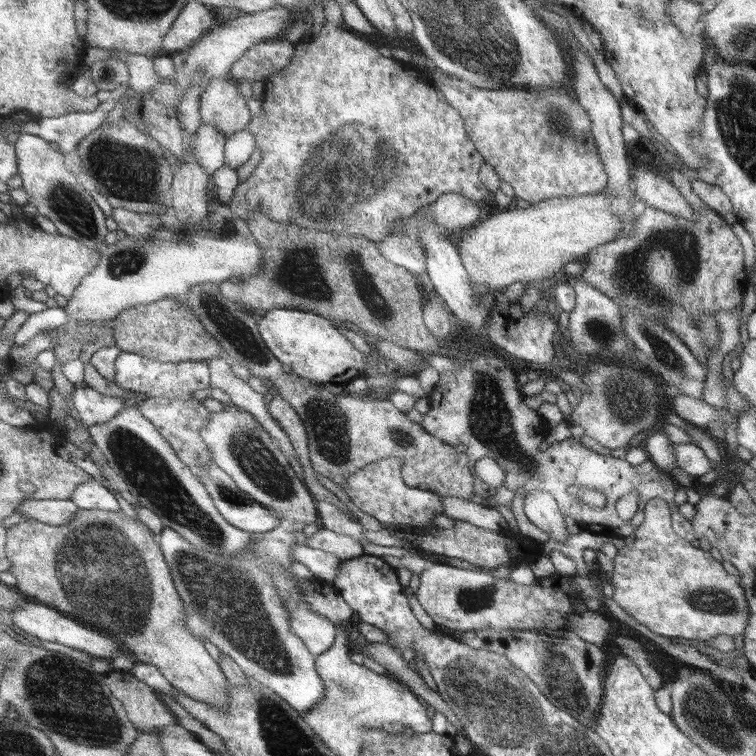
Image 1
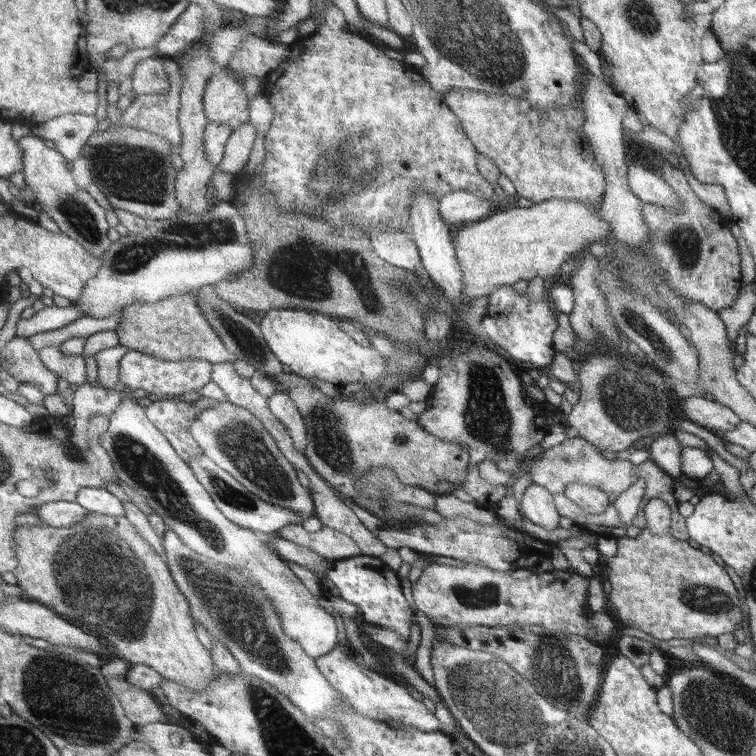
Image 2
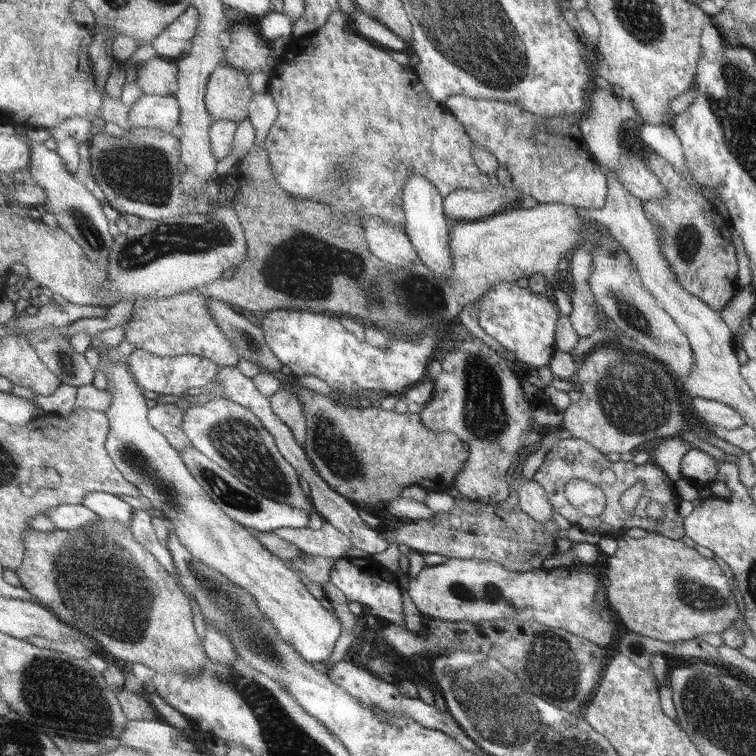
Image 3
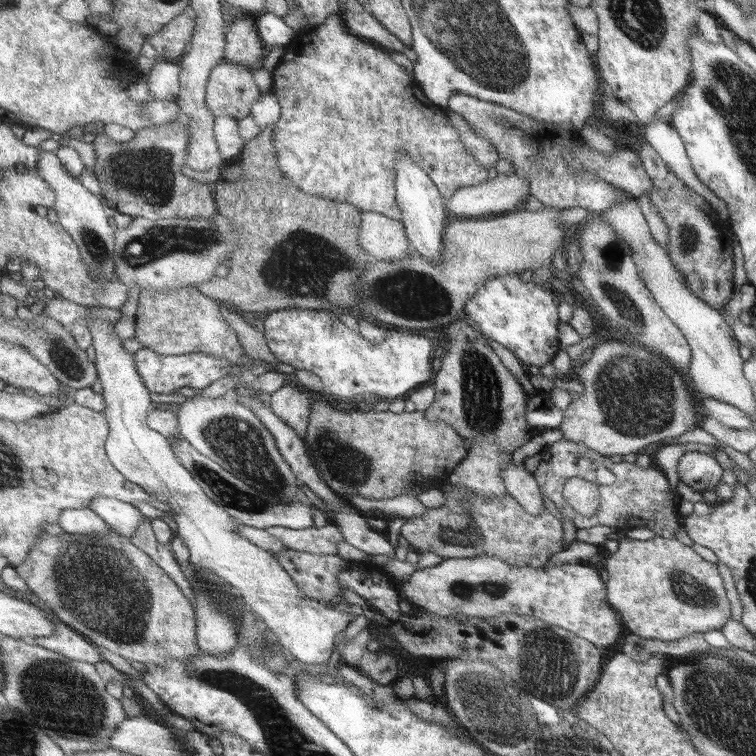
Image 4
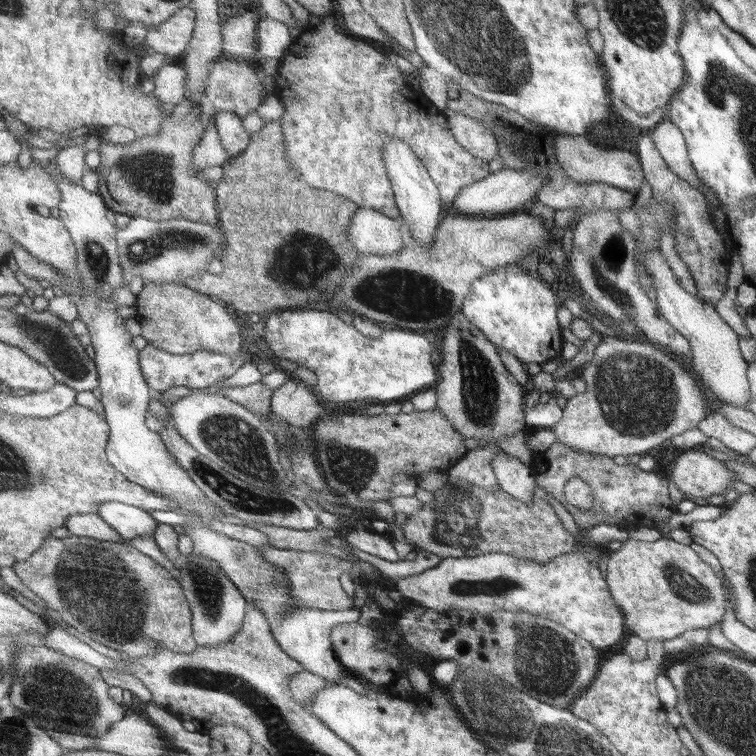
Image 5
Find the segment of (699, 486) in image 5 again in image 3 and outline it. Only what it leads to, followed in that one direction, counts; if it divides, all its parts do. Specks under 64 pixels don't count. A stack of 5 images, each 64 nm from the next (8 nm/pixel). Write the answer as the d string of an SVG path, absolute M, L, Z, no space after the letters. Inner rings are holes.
M689 450L681 460L681 476L693 488L709 488L715 482L717 474L717 460L707 452Z

